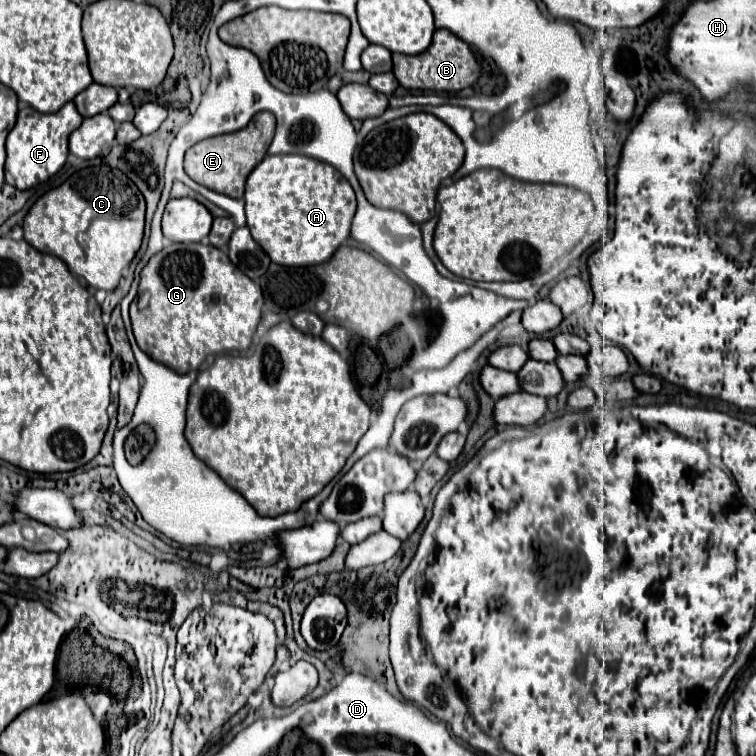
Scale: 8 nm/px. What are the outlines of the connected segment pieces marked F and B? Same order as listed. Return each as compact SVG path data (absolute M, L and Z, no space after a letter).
M72 101L66 103L60 111L50 115L38 113L32 107L22 107L18 113L18 121L6 139L6 151L8 151L6 183L24 191L56 175L68 157L68 137L78 127L80 127L80 113L76 111Z
M438 29L434 33L432 45L426 53L418 57L406 57L400 53L392 55L394 59L394 75L406 89L418 89L418 91L446 91L454 93L460 89L466 89L478 81L478 63L474 55L470 53L468 45L460 41L456 35L452 35L448 29Z

